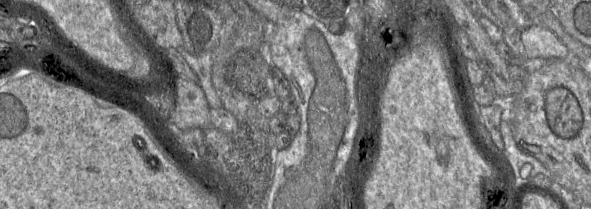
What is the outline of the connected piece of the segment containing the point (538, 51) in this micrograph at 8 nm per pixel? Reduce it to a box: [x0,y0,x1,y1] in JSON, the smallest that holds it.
[521,24,570,60]

